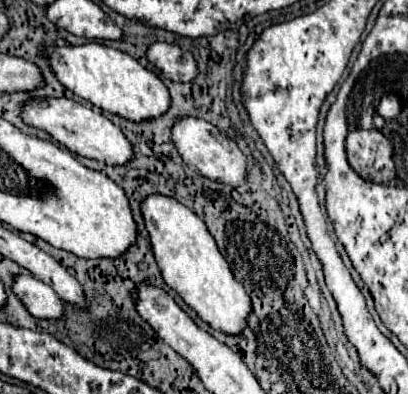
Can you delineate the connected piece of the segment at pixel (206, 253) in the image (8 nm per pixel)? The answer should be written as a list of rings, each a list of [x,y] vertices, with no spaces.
[[[149,194],[141,202],[141,216],[165,284],[171,286],[209,326],[239,336],[245,328],[245,318],[251,314],[251,300],[245,288],[233,278],[227,260],[219,252],[203,220],[189,218],[189,208],[165,194]]]

